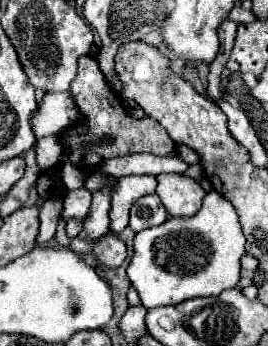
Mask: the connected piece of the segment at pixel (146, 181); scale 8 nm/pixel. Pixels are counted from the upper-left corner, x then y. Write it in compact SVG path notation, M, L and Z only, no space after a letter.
M129 175L129 177L117 179L117 187L111 195L111 209L109 209L113 233L119 233L127 227L127 215L133 201L137 201L147 193L153 193L155 187L157 187L155 175Z

